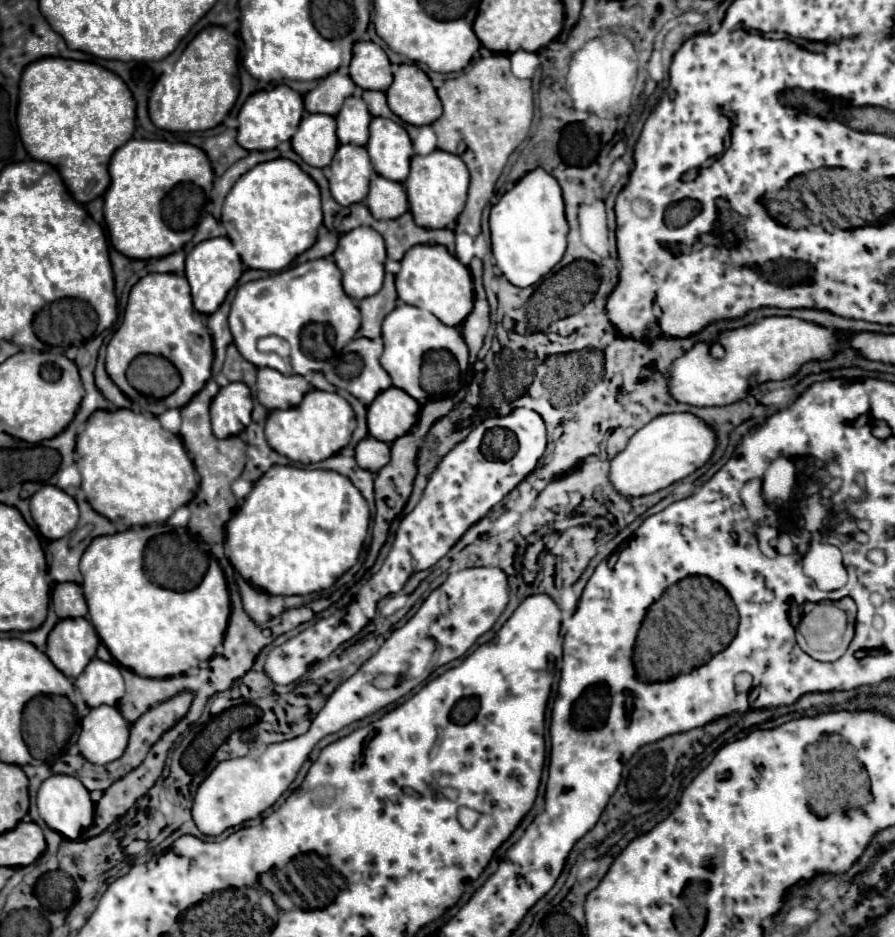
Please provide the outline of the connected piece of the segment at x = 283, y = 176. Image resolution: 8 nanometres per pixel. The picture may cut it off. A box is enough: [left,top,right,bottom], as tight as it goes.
[222,160,322,272]

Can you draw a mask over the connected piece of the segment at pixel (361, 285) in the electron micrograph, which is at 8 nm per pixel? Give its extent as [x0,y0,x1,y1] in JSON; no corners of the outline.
[332,226,386,300]

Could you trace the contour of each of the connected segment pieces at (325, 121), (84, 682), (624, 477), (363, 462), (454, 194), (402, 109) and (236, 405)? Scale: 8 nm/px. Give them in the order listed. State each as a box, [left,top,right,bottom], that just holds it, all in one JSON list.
[[292,114,338,168],[74,658,124,706],[610,412,716,496],[356,436,390,472],[406,150,468,228],[386,64,442,126],[212,382,252,438]]

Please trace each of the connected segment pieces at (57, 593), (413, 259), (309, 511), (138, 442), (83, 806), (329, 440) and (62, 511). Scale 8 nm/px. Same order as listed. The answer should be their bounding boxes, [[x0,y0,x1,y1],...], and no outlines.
[[52,582,88,618],[396,244,474,326],[226,465,370,596],[76,408,198,526],[38,774,94,840],[264,390,356,464],[30,484,78,540]]

